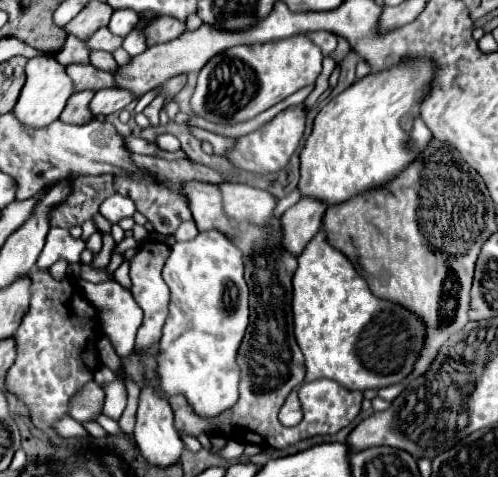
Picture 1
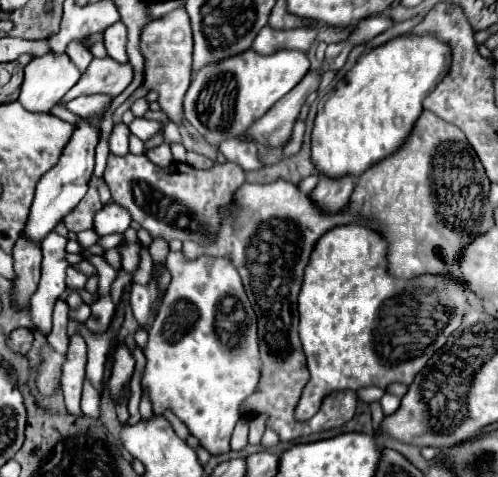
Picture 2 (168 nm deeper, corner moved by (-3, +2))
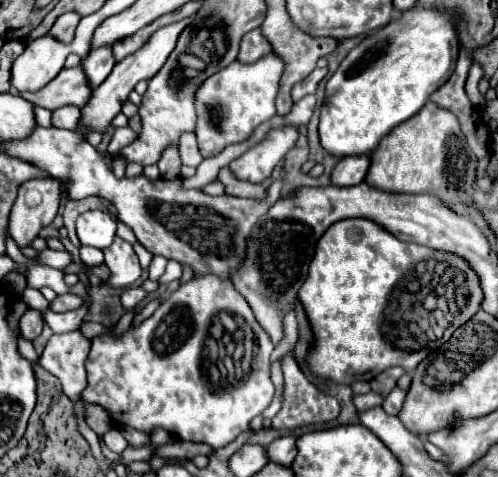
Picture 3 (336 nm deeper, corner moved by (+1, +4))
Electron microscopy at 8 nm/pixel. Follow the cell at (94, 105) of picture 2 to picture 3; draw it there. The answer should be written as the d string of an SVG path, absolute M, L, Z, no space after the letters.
M64 106L52 112L52 126L74 130L78 122L78 108L76 106Z

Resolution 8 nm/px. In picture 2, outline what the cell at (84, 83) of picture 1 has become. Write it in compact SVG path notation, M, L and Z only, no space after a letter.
M74 40L74 42L70 42L70 46L66 48L66 54L70 56L70 60L78 66L78 70L80 72L84 72L86 68L88 68L88 64L90 64L90 60L94 58L84 46L82 46L82 42L80 40Z

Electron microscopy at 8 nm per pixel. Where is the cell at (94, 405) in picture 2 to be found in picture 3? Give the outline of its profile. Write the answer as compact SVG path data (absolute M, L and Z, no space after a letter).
M80 330L66 334L52 334L38 364L54 374L72 402L82 400L82 392L88 386L86 360L90 354L92 340Z

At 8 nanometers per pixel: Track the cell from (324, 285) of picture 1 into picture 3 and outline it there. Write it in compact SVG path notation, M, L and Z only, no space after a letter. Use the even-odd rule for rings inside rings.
M346 218L332 224L318 240L308 278L298 292L298 298L314 334L314 342L306 352L308 370L322 380L328 378L336 384L352 384L362 378L372 380L390 366L402 366L410 374L430 352L440 348L456 328L478 312L482 288L478 276L462 258L434 252L426 246L400 242L382 226L366 218ZM436 276L460 280L460 286L454 286L454 282L434 286L434 280L440 280Z

